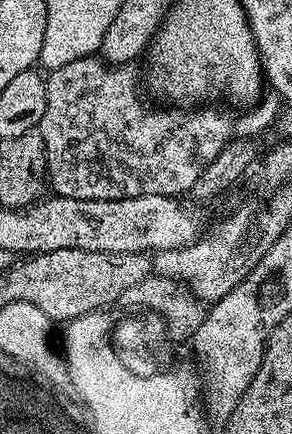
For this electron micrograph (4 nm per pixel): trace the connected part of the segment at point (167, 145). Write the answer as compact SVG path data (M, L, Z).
M91 56L72 60L64 68L45 75L46 103L38 133L44 140L46 177L59 198L76 200L120 200L141 194L185 195L202 173L220 156L234 137L231 115L210 108L162 108L153 110L138 95L138 78L126 64L103 62Z

